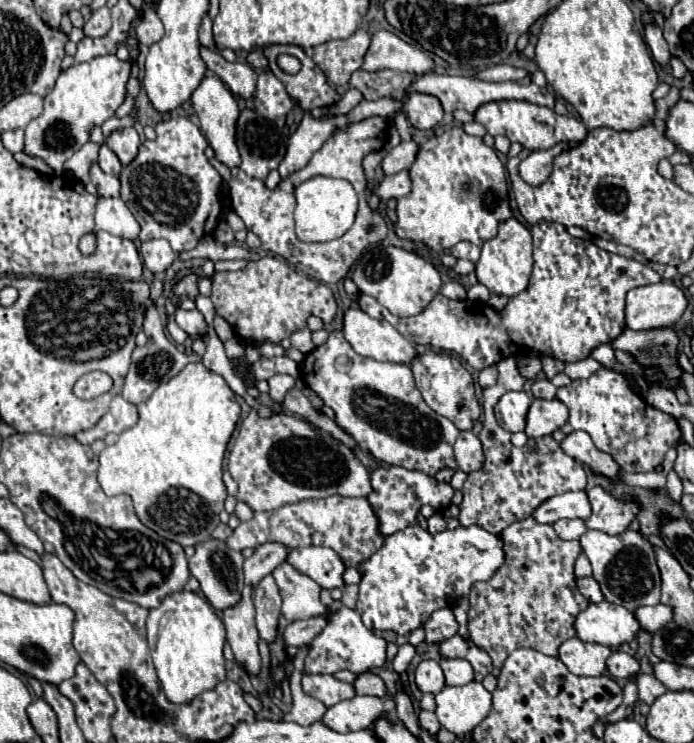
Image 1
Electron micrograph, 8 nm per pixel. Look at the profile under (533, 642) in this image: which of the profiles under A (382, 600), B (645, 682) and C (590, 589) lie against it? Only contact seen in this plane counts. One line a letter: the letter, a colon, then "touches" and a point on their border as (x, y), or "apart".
A: touches (495, 571)
B: apart
C: touches (581, 592)

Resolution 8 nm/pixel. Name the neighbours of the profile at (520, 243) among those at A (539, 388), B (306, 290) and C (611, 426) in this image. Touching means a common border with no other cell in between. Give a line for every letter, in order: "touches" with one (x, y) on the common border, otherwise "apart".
A: apart
B: apart
C: apart

